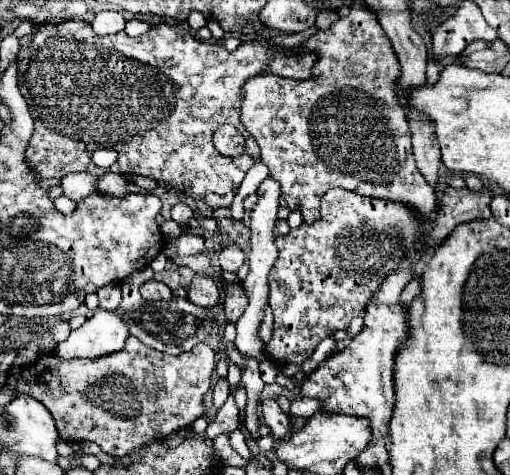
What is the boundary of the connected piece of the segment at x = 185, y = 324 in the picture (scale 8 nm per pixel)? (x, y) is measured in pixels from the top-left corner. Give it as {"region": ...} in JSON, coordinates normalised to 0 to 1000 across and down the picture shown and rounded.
{"region":[[[282,564],[282,568],[271,568],[263,577],[255,577],[243,598],[239,598],[239,632],[235,632],[235,644],[227,648],[227,657],[239,665],[239,674],[251,682],[255,691],[255,703],[267,707],[278,724],[302,733],[302,737],[314,737],[314,741],[325,741],[325,745],[337,745],[337,749],[349,749],[357,741],[369,741],[376,737],[384,724],[392,724],[404,707],[416,703],[416,695],[427,686],[431,669],[427,669],[427,657],[431,657],[431,644],[435,644],[435,632],[427,632],[427,640],[420,648],[396,648],[396,644],[384,644],[376,640],[369,627],[361,623],[341,623],[337,632],[314,632],[314,636],[286,636],[278,623],[275,623],[275,598],[290,594],[290,585],[298,585],[298,564]]]}

